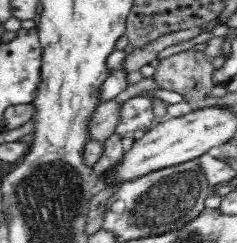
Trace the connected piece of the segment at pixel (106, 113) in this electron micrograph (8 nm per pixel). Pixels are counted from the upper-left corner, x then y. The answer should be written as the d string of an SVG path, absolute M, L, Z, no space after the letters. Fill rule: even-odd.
M114 100L98 104L87 119L87 139L105 142L115 133L119 118L119 103Z

